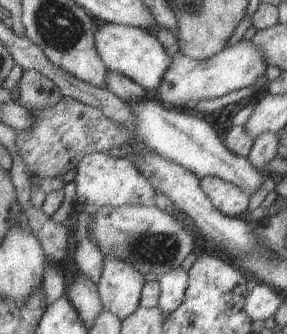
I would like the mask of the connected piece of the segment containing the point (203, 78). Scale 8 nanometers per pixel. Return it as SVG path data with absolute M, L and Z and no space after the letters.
M242 40L226 46L208 60L197 61L182 55L173 58L170 68L165 72L162 84L153 95L165 106L183 108L202 99L215 99L231 92L249 87L266 74L267 64L264 54L250 40Z

